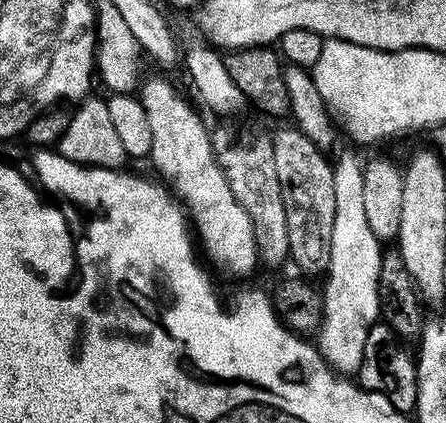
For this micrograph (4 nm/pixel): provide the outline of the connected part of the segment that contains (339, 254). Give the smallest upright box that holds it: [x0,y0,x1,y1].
[318,153,382,375]

